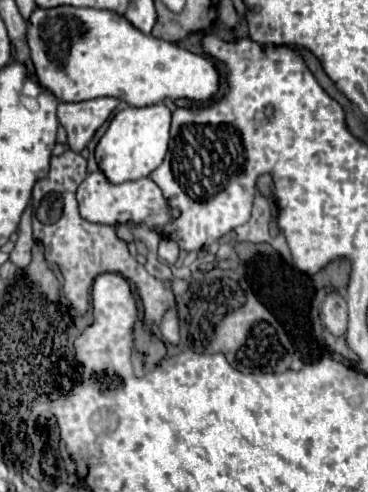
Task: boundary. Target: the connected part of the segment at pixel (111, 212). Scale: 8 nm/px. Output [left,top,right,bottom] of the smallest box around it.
[78,170,180,232]

